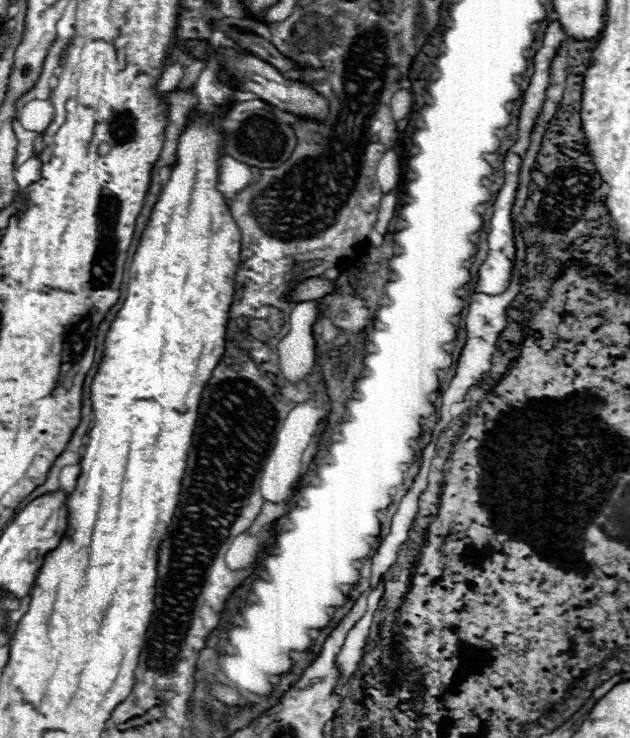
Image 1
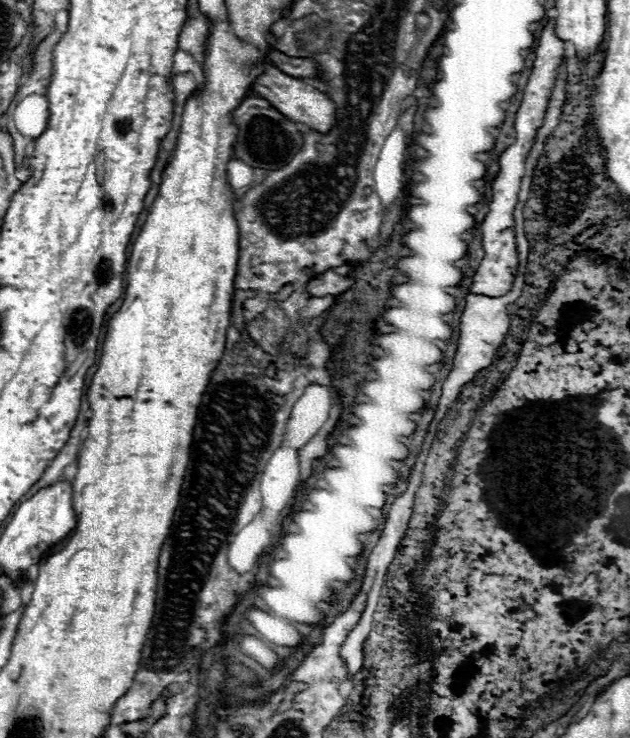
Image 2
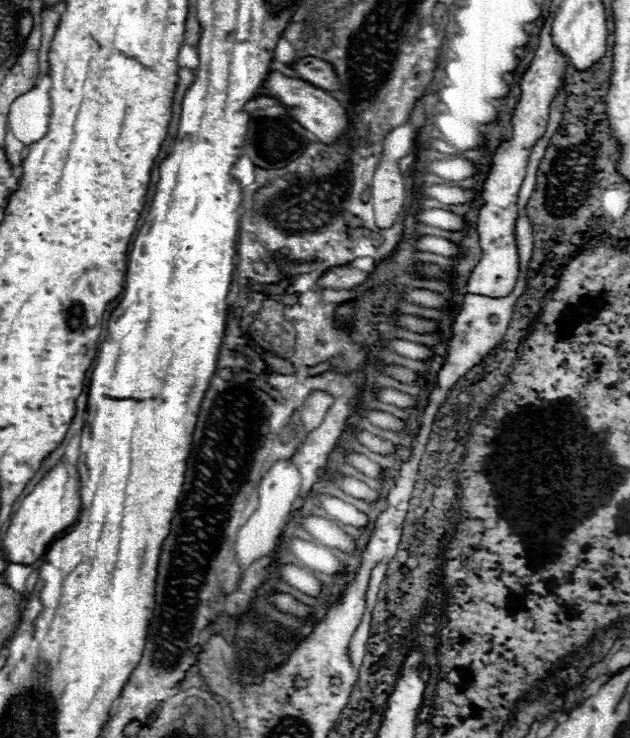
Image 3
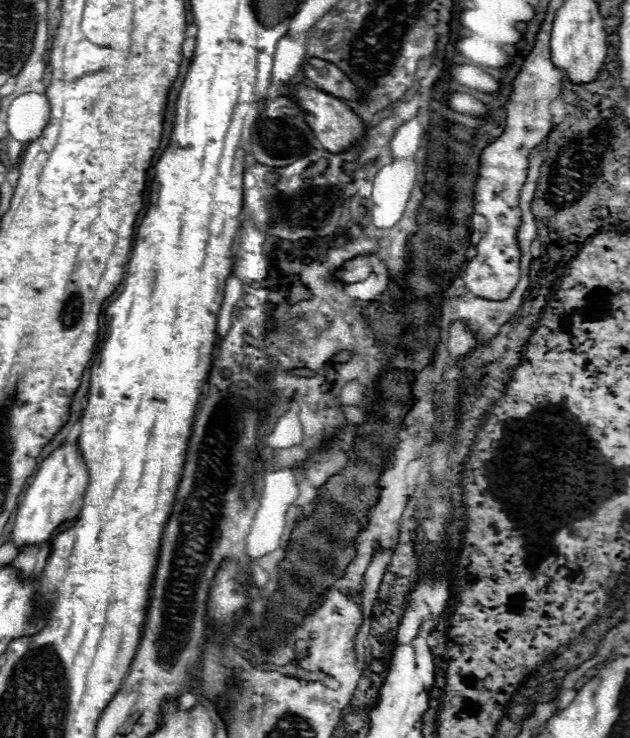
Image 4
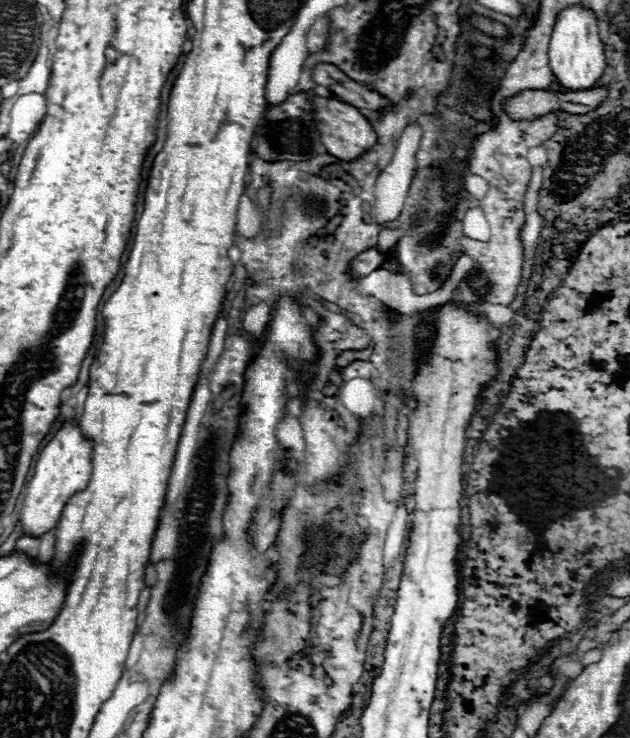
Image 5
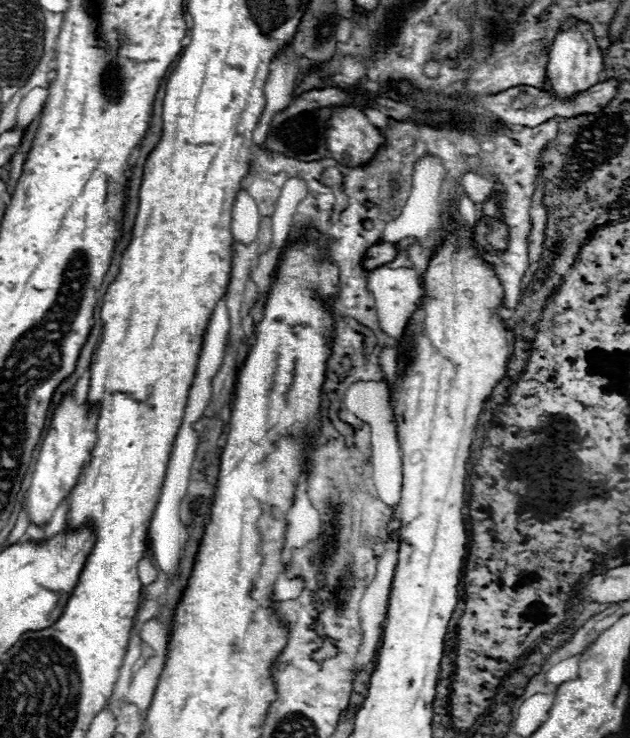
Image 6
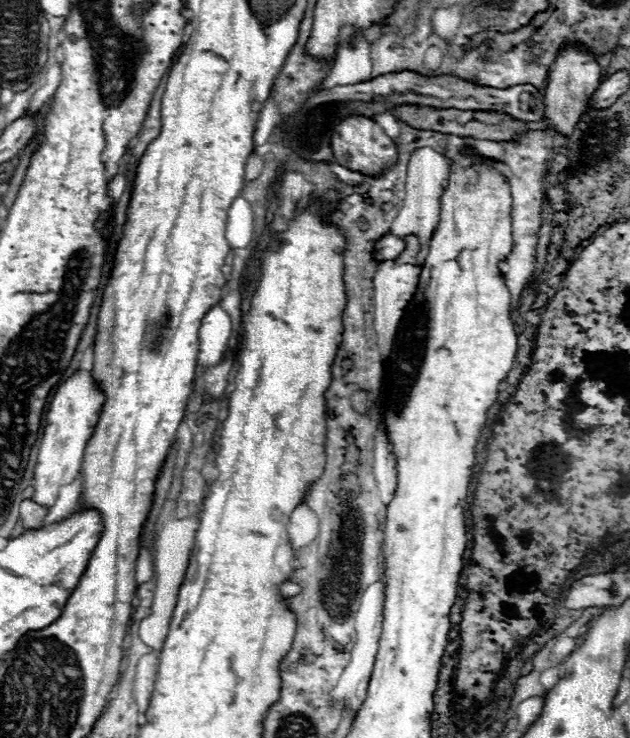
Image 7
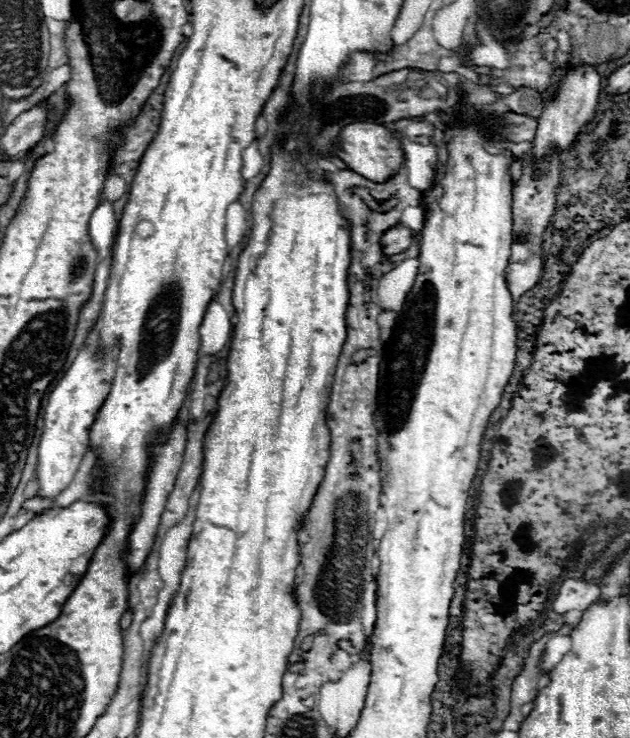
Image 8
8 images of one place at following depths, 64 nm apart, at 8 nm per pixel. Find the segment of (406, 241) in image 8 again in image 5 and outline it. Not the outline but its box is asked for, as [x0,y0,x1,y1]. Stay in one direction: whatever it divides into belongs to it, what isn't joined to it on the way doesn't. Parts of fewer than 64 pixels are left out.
[352,248,390,278]

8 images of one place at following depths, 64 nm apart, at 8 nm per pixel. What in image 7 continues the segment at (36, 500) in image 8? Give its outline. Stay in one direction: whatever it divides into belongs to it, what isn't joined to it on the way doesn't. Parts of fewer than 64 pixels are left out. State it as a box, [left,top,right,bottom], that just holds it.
[20,500,48,528]

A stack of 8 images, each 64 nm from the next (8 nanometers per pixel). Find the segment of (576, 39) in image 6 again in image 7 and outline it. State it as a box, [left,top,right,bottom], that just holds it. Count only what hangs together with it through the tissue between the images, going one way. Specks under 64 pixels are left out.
[538,48,602,138]

